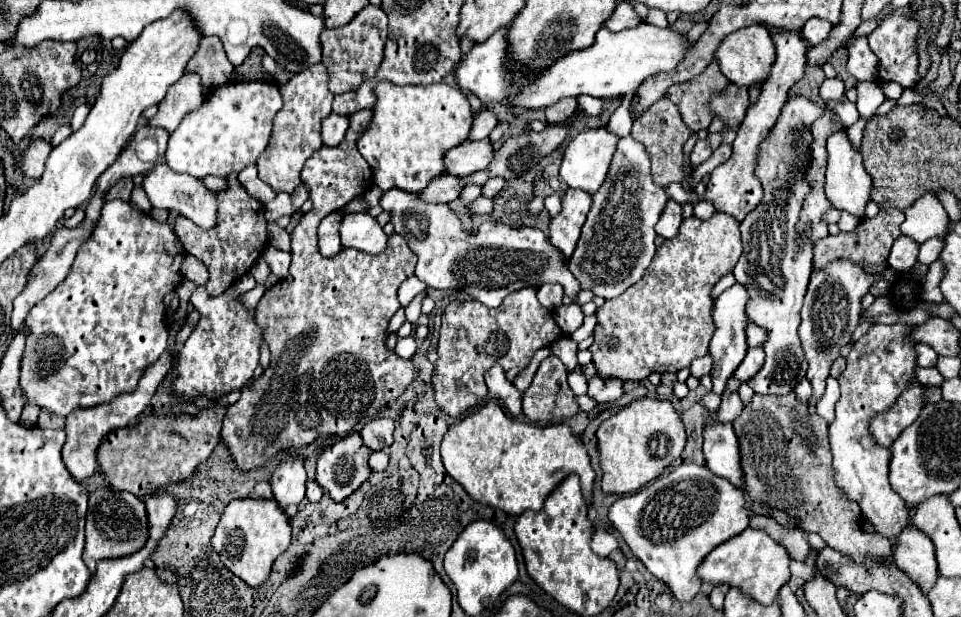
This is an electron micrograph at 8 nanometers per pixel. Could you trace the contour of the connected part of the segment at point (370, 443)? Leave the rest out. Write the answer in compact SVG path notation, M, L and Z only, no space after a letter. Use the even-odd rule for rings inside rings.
M373 419L369 421L363 431L363 445L369 447L371 451L381 451L393 443L393 429L395 423L391 419Z

